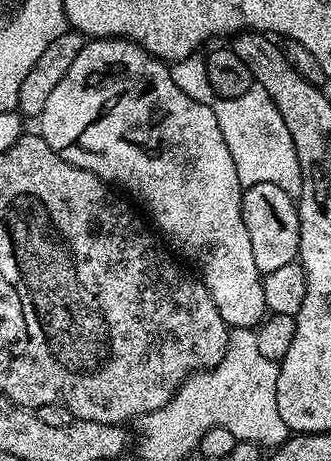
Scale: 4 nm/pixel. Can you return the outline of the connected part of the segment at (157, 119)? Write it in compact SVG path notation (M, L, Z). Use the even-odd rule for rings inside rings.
M103 37L101 39L87 40L86 46L76 55L72 67L68 67L68 75L56 83L56 88L52 90L52 95L48 95L48 103L44 103L44 111L40 118L40 135L68 163L80 167L89 173L95 173L103 181L111 186L123 189L126 193L131 193L140 204L146 208L145 216L154 220L153 228L159 234L163 233L168 240L174 244L175 254L183 253L192 264L198 265L197 272L200 280L205 285L206 290L212 295L224 323L230 329L254 329L262 324L267 316L268 310L264 303L264 287L262 286L263 274L259 273L256 267L256 258L252 255L252 243L248 239L248 227L244 227L244 215L242 214L242 191L244 186L240 179L236 179L236 163L232 163L232 155L228 151L228 143L224 143L224 135L220 132L220 123L216 123L216 115L207 105L199 101L188 99L176 83L172 83L170 65L165 61L159 61L148 51L124 37Z

